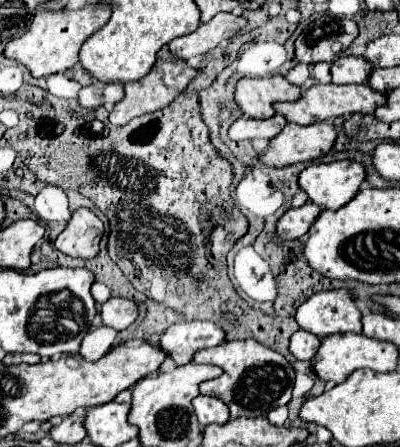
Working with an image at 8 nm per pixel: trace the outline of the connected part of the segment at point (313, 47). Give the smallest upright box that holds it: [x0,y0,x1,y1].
[296,16,358,64]

